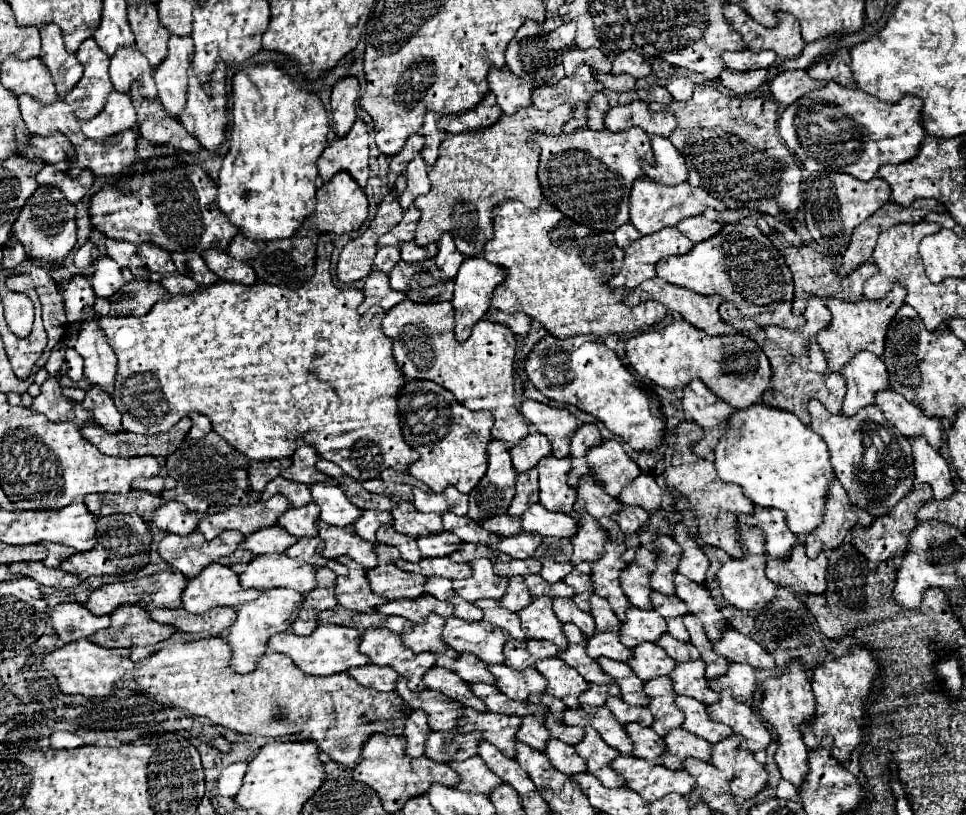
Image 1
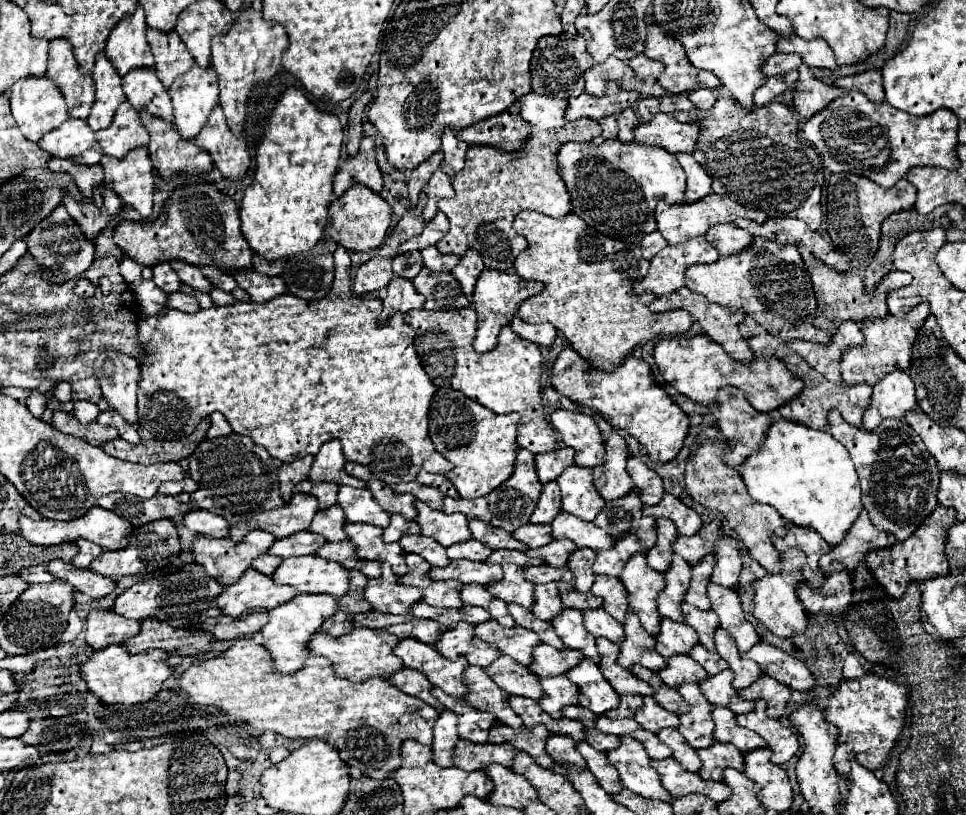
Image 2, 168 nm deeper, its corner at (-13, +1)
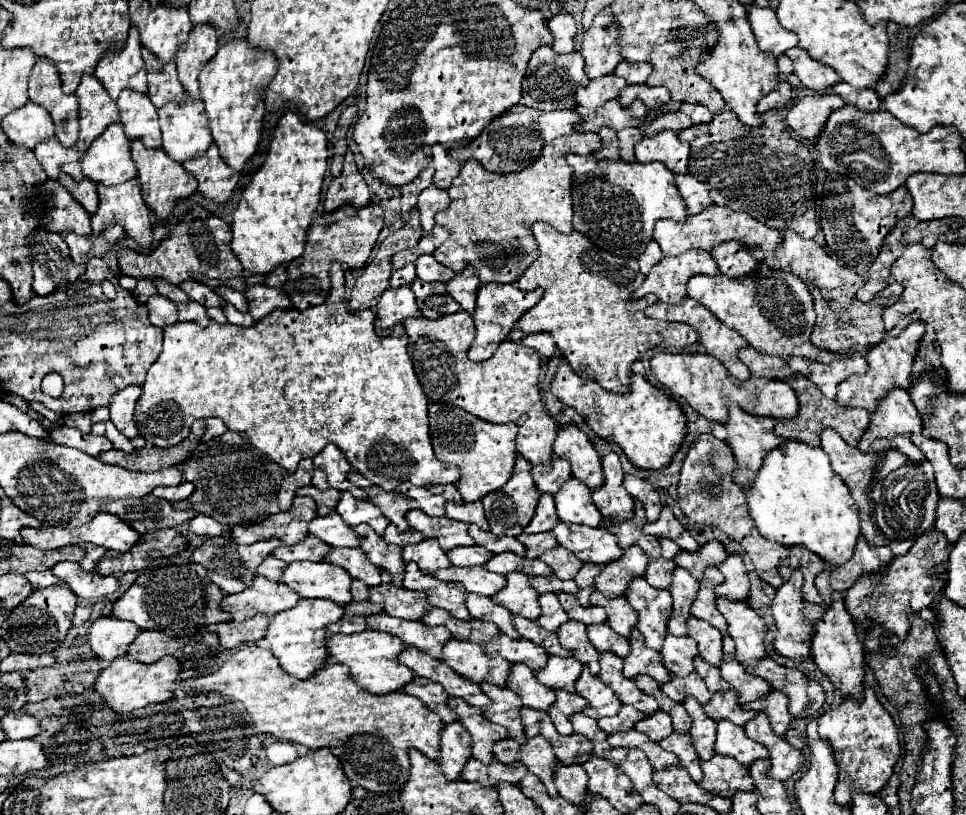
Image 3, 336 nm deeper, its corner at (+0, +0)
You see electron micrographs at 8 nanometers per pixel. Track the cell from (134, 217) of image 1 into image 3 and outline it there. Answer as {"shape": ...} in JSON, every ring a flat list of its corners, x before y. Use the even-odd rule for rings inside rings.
{"shape":[[194,206,176,224,172,236,168,240,164,240,152,254,148,254,148,252,138,254,134,250,122,250,120,258,118,258,120,272,124,276,134,276,136,280,142,280,142,278,158,280,160,278,174,286,178,286,186,280,194,280,194,282,206,284,210,288,230,286,238,292,244,292,246,290,244,268,238,262,238,258,234,256,234,252,230,248,230,240,232,240,232,232,224,220,206,212,202,206]]}

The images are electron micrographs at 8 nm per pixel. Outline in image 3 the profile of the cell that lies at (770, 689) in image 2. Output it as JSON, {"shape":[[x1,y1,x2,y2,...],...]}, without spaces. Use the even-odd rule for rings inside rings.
{"shape":[[772,690,768,696,766,696,766,708,764,708,764,714,770,718,772,722,772,730,778,734,778,736,784,736,790,722,792,722,792,716,788,712,788,698,786,694,778,692,778,690]]}

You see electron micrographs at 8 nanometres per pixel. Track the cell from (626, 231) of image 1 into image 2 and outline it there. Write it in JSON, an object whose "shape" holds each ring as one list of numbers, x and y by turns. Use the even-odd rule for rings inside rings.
{"shape":[[653,231,653,233,647,233,643,239,641,239,641,253,643,257,649,261,657,251,661,251,663,247,667,247,667,241,663,239,663,235,659,231]]}

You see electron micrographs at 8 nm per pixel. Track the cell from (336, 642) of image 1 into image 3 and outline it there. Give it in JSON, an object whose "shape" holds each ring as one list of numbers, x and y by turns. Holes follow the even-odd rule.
{"shape":[[364,630,360,634,350,634,350,636,334,634,328,638,328,652,330,652,328,662,348,666,352,678,360,686,370,690,372,694,400,692,400,690,404,690,406,684,410,684,414,680,414,672,410,668,406,668,404,664,400,664,400,660,398,660,400,652,404,652,404,650,406,650,406,644,388,632]]}

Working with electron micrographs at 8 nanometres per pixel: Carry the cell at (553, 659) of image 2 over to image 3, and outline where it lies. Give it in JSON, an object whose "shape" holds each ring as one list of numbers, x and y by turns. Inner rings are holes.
{"shape":[[550,656,548,664,536,672,536,678,554,690,576,692,574,684,580,674,582,674,582,662,578,662,576,658]]}

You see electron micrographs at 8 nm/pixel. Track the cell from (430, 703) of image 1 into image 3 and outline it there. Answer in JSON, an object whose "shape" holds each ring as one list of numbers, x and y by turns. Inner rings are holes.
{"shape":[[450,698,450,708,460,716,460,722,472,734,474,758,484,762,484,764,490,764,494,760,492,746,496,742,508,738,508,730,504,726,500,726,500,724,494,724,494,722,486,720,482,716,482,710,468,706,464,700]]}

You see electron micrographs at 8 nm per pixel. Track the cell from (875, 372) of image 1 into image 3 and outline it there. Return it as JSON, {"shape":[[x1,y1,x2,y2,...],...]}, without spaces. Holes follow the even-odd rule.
{"shape":[[892,390,878,402,878,410,870,418,870,430,862,436,858,450,868,454,870,446,878,438,894,438,898,434,920,434,922,418,912,404,906,390]]}

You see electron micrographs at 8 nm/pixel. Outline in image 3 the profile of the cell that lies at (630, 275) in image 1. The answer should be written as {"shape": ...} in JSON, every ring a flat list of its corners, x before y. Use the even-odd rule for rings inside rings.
{"shape":[[690,250,678,258,662,258,646,276,642,288,634,294,634,298,656,294,660,302,680,304,686,300,688,280,696,274,708,274,708,276,720,274,710,252]]}

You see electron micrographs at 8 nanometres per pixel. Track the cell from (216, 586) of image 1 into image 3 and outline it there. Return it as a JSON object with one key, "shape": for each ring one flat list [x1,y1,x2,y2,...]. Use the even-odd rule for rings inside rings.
{"shape":[[264,576,254,578,250,590,226,596,222,608,232,614,234,622,244,622,254,614,274,616,278,612,290,610,298,604,300,596,282,582,272,582]]}

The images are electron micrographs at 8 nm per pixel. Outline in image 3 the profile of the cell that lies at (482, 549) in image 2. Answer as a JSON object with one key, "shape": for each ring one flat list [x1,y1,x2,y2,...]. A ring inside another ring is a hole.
{"shape":[[462,546,458,550,450,550,448,558,454,566,484,566,492,558,492,552,482,546]]}

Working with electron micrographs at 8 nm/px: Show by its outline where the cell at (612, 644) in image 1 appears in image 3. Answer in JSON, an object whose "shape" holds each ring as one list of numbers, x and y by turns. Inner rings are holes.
{"shape":[[637,629,632,630,629,643,630,656,624,658,624,674,626,676,634,678,638,674,648,674,660,684,670,680,670,672,666,670,666,666,662,662,662,654,658,654,656,650,646,648,644,638],[637,635,638,637,636,637]]}

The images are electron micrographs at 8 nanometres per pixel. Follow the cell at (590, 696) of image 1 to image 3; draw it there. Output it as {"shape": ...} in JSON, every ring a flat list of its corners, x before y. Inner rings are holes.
{"shape":[[622,706,620,714,598,720,598,726,600,726,606,734,626,732,626,730,632,730,632,728,634,728,634,724,636,724,636,722,640,722,644,716,646,716,646,714,638,712,638,710,636,710,636,708,632,708,632,706]]}

